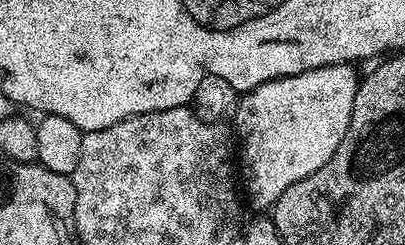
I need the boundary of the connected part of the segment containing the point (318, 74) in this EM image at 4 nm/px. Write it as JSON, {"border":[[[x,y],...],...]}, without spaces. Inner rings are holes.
{"border":[[[350,64],[312,68],[312,72],[300,72],[296,76],[268,80],[254,90],[245,91],[239,97],[232,125],[237,145],[238,142],[242,145],[240,182],[244,190],[246,185],[252,205],[273,207],[280,195],[288,188],[292,188],[292,184],[296,184],[296,180],[312,176],[312,172],[324,168],[324,164],[332,160],[336,148],[340,148],[340,140],[344,140],[344,132],[348,132],[348,123],[356,100],[360,74],[354,70],[357,69]]]}

